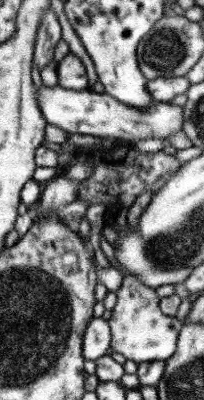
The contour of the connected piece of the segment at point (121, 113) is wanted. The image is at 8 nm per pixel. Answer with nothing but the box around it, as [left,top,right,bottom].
[36,86,184,141]

